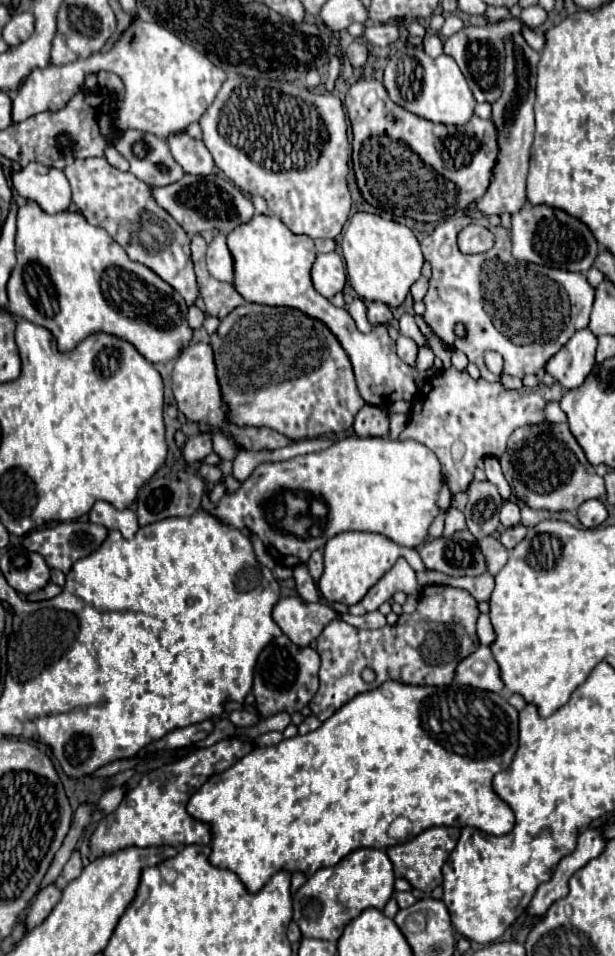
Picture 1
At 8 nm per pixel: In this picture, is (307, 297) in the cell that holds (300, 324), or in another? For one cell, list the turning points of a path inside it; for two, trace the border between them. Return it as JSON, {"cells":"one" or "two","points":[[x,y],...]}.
{"cells":"two","points":[[250,303],[271,307],[290,307],[307,314],[307,317],[322,321],[331,330],[331,333],[335,335],[341,347],[347,353]]}

